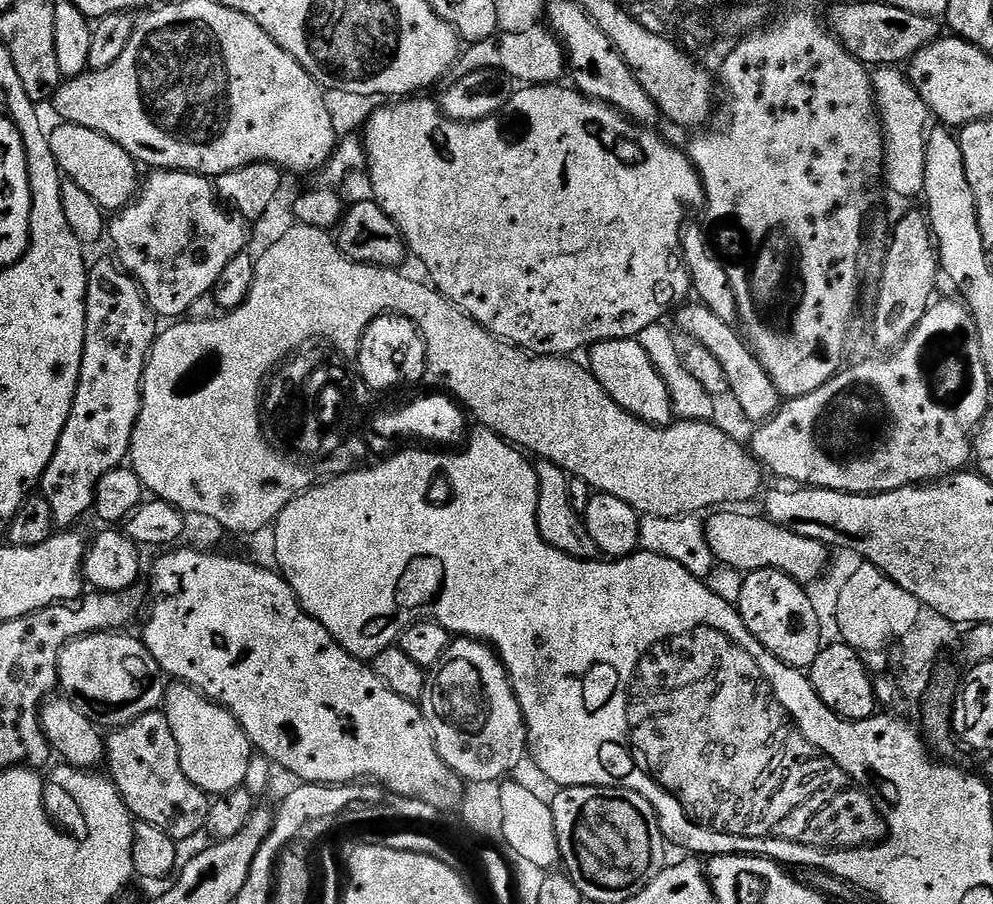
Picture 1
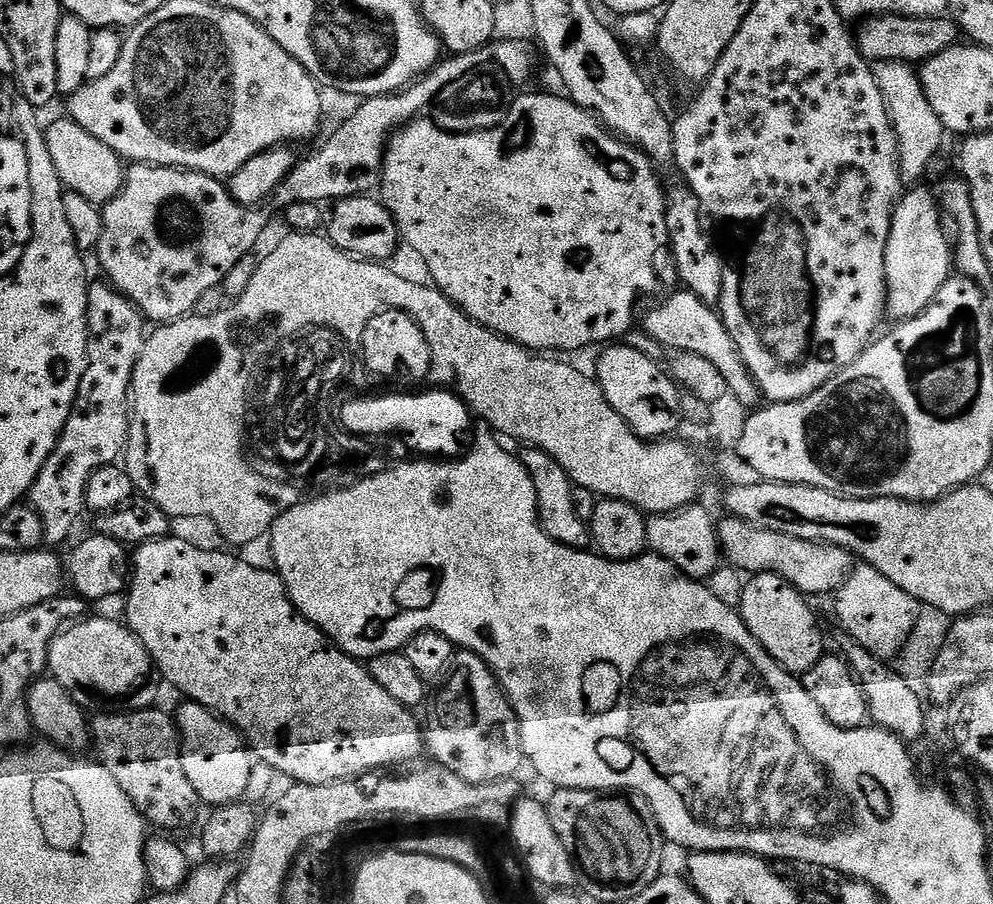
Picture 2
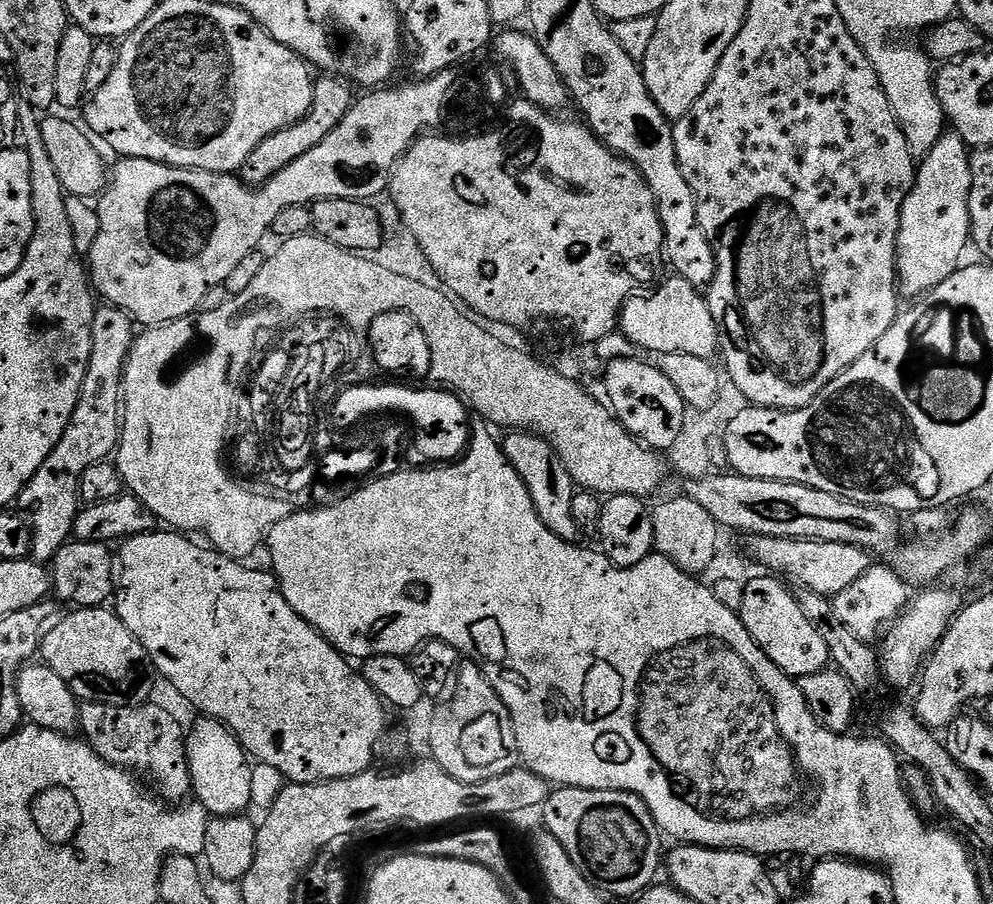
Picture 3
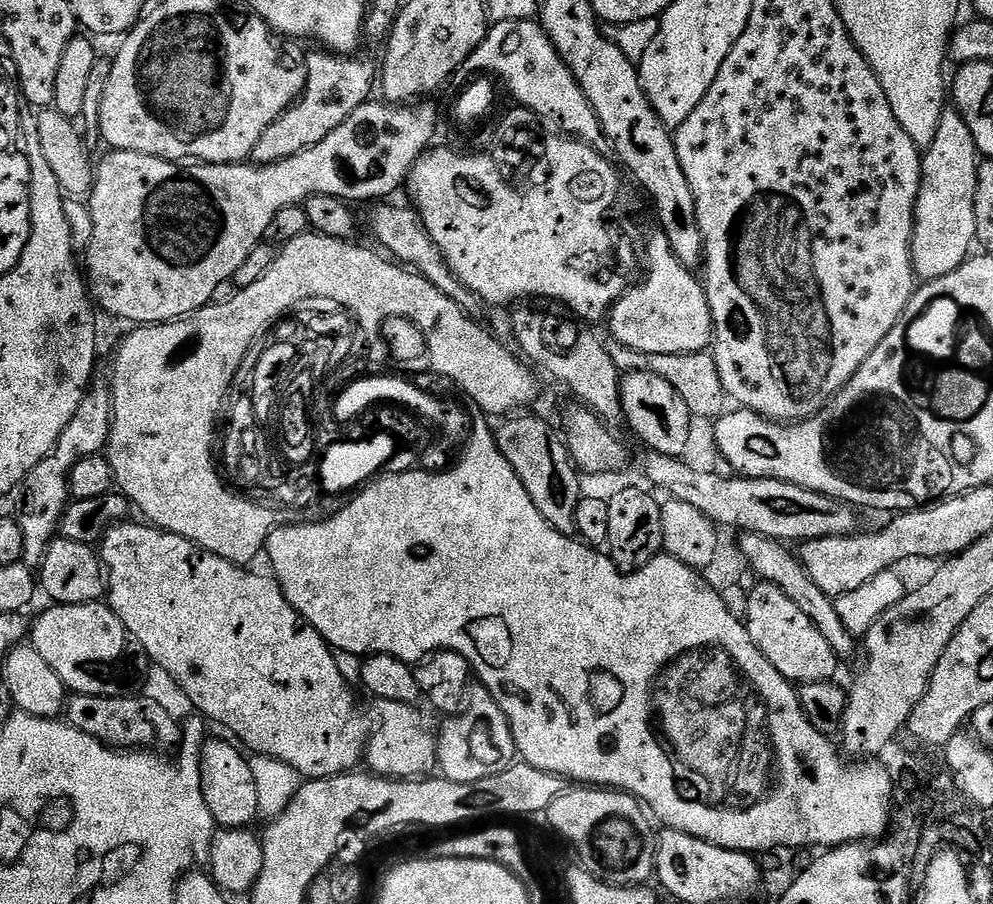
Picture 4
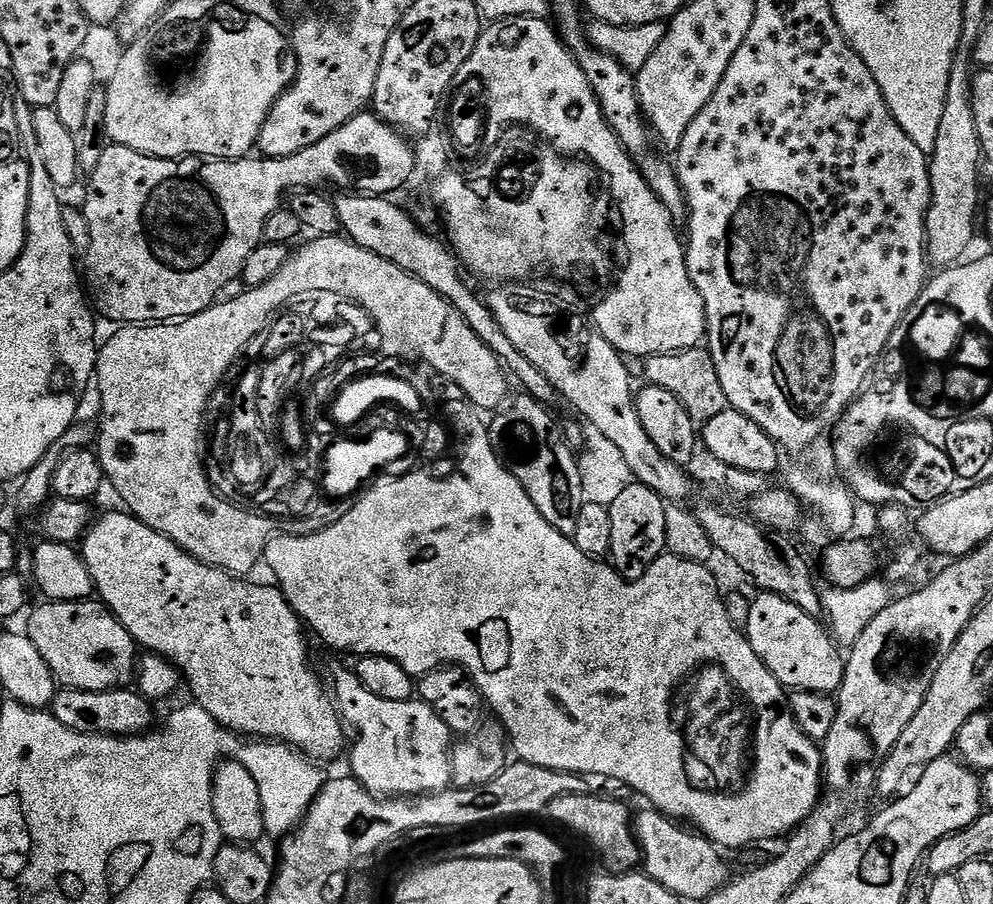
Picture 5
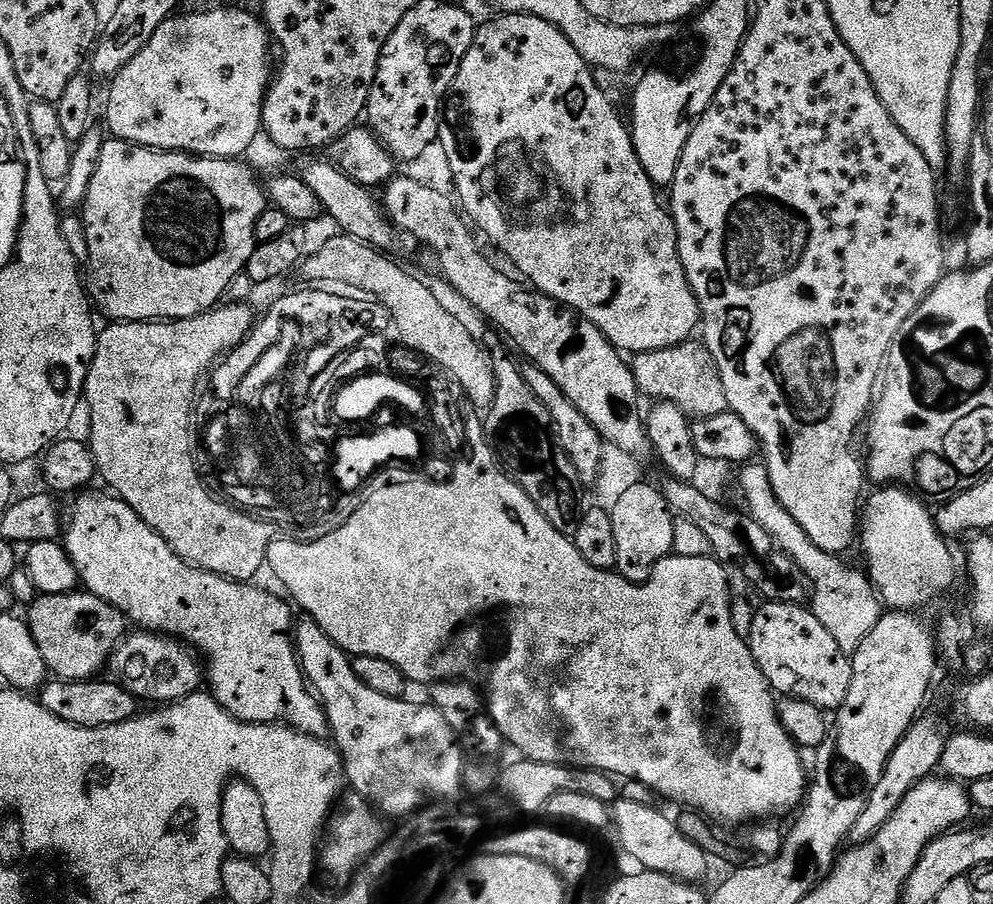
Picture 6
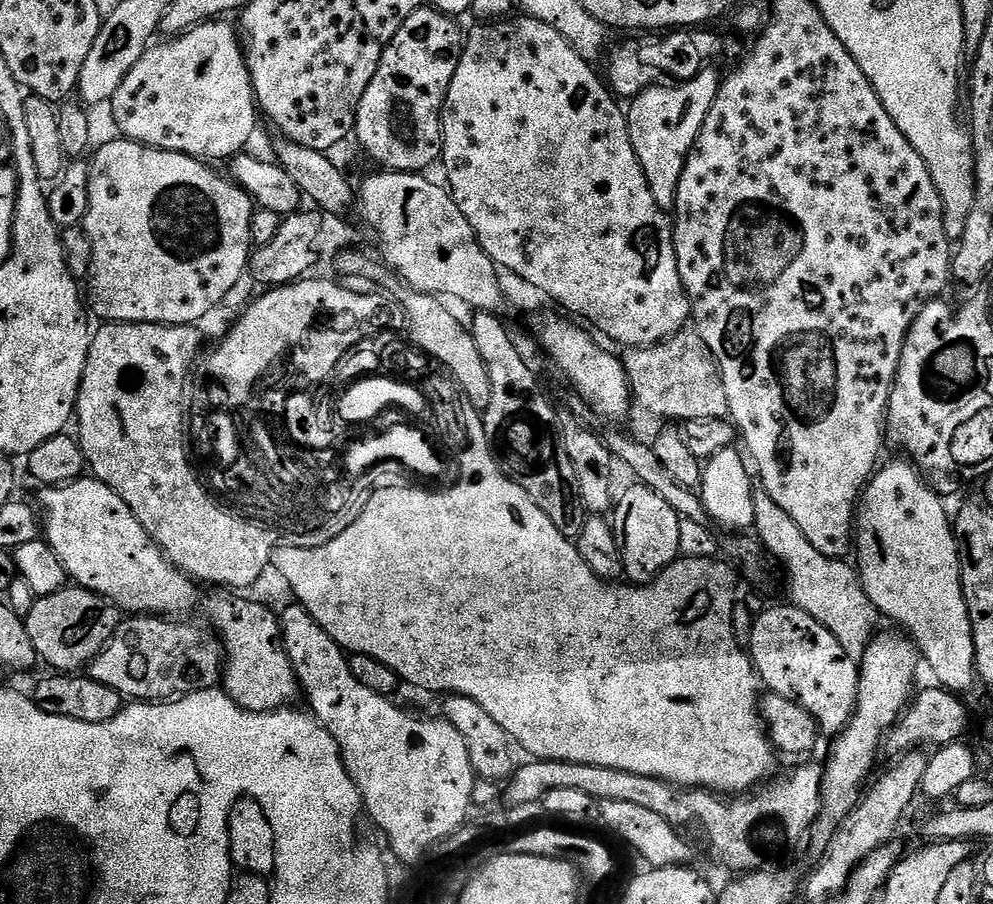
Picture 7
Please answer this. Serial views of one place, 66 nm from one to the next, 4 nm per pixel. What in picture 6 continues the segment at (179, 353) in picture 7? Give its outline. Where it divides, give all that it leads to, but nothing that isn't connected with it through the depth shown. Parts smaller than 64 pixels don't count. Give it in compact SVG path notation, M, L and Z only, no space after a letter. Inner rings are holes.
M228 304L217 306L200 316L191 316L185 320L170 320L167 322L112 322L107 326L108 329L99 333L96 341L96 357L92 359L92 365L86 378L84 387L84 396L86 397L86 408L88 404L88 416L92 419L92 440L90 447L92 457L96 463L96 471L99 479L105 480L109 484L111 491L125 500L132 509L166 542L172 549L178 553L187 564L192 564L196 568L201 568L207 572L213 572L219 576L224 576L228 580L239 580L241 582L251 581L251 576L256 576L260 572L260 567L265 567L268 559L268 548L272 545L270 530L263 524L254 524L251 520L244 520L244 516L236 516L236 512L228 512L228 508L220 508L220 504L212 504L208 496L204 496L204 488L196 484L196 473L192 472L192 460L188 457L188 395L197 394L192 389L192 380L200 376L200 368L212 360L212 356L223 356L237 348L241 342L246 339L252 332L254 315L244 304Z

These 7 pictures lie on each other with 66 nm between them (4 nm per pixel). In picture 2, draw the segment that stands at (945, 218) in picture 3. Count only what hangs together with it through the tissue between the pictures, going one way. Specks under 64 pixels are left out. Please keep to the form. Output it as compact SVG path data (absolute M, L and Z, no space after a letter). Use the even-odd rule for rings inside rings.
M924 186L909 187L892 212L892 229L886 242L888 297L884 307L892 322L903 322L925 312L954 272L954 244L937 193L920 187Z

